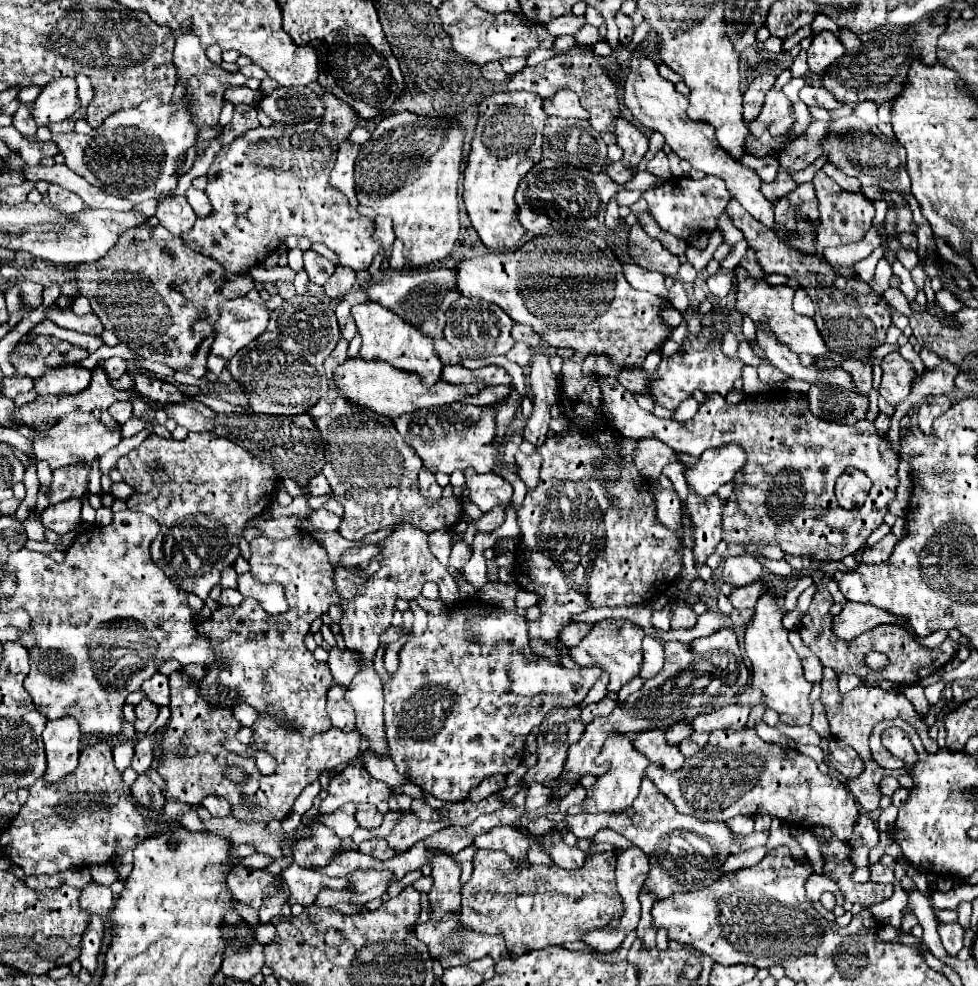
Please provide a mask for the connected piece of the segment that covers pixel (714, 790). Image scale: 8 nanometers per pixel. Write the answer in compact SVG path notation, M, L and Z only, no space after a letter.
M759 737L753 739L751 743L747 741L745 749L739 751L731 751L731 749L701 749L699 753L695 753L695 757L689 757L683 765L683 769L677 771L667 771L663 769L663 765L655 765L651 763L645 773L643 779L651 779L651 783L659 789L659 793L663 793L679 813L683 815L691 815L697 817L701 821L729 821L735 815L763 815L769 813L771 817L777 817L785 823L791 823L793 827L799 829L809 829L815 825L823 825L829 827L837 839L841 841L849 841L851 833L853 833L853 823L857 819L857 803L851 797L847 785L837 778L830 775L821 775L821 771L817 769L817 763L799 753L797 749L783 749L775 743L765 743Z

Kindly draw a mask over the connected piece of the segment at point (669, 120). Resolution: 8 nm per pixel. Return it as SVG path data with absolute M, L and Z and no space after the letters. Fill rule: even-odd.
M635 55L631 59L631 71L627 75L625 81L625 93L623 93L625 105L629 107L629 111L633 113L633 117L645 125L651 131L659 131L665 135L665 143L685 161L691 161L691 165L699 171L703 171L705 175L715 175L719 179L725 181L729 193L733 199L737 199L743 209L755 217L757 221L761 221L767 229L773 229L779 235L787 235L787 237L795 237L797 229L787 229L785 225L777 225L773 219L773 203L761 193L761 179L755 171L745 169L743 165L739 165L739 161L735 161L717 141L715 137L715 129L711 129L711 125L703 125L703 121L691 121L687 117L687 105L689 99L681 93L675 91L675 85L665 81L659 73L657 73L657 65L645 57L645 55Z

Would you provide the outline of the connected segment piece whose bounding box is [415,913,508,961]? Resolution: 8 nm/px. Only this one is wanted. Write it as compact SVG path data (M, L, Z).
M447 913L445 917L441 917L439 921L429 919L427 923L415 923L415 935L419 941L423 941L427 945L427 949L431 951L433 957L441 955L441 957L467 957L469 961L473 959L481 959L485 955L493 955L495 961L499 961L501 957L508 953L505 946L505 940L501 934L483 935L483 933L473 933L471 929L463 929L463 923L459 921L459 913Z

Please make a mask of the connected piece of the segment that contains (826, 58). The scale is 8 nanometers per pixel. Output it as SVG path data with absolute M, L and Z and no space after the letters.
M823 31L821 35L815 35L813 37L813 43L811 47L807 49L807 63L809 63L809 69L817 75L825 73L835 61L839 61L839 57L845 53L845 47L841 45L841 41L829 33L829 31Z

